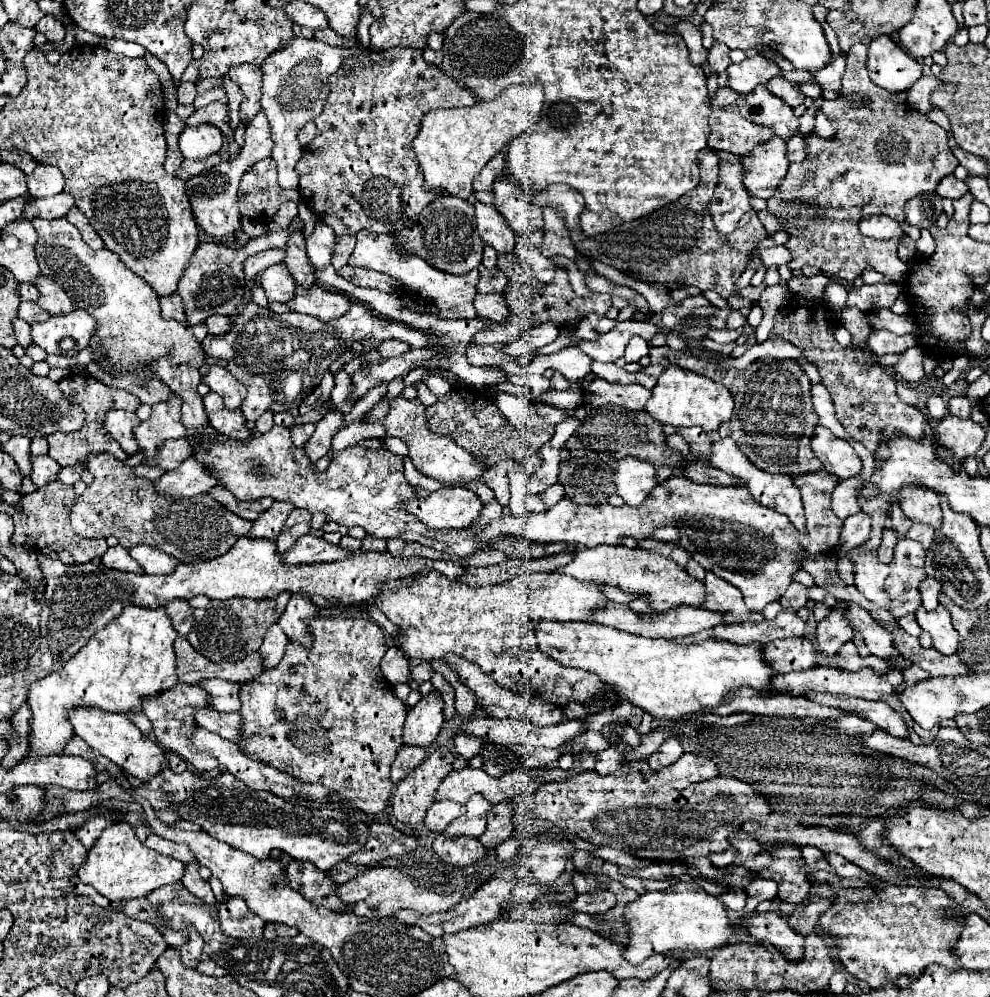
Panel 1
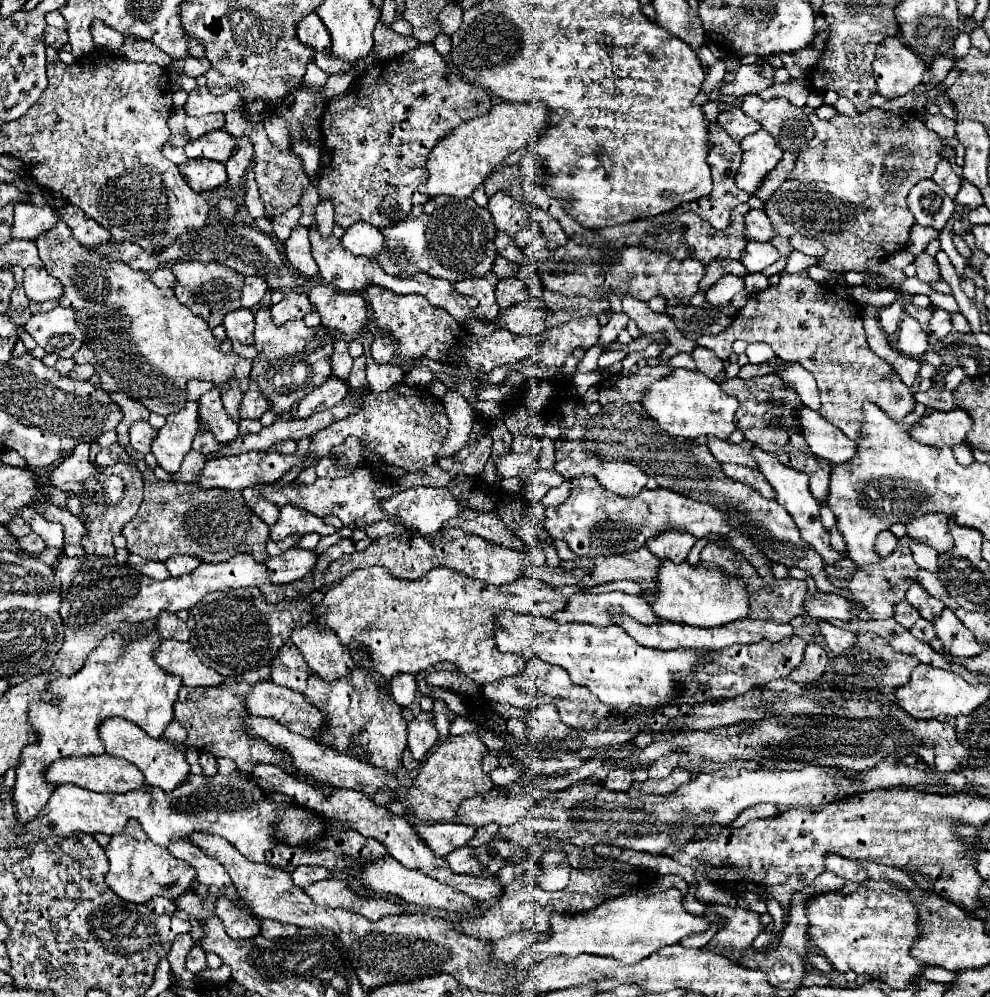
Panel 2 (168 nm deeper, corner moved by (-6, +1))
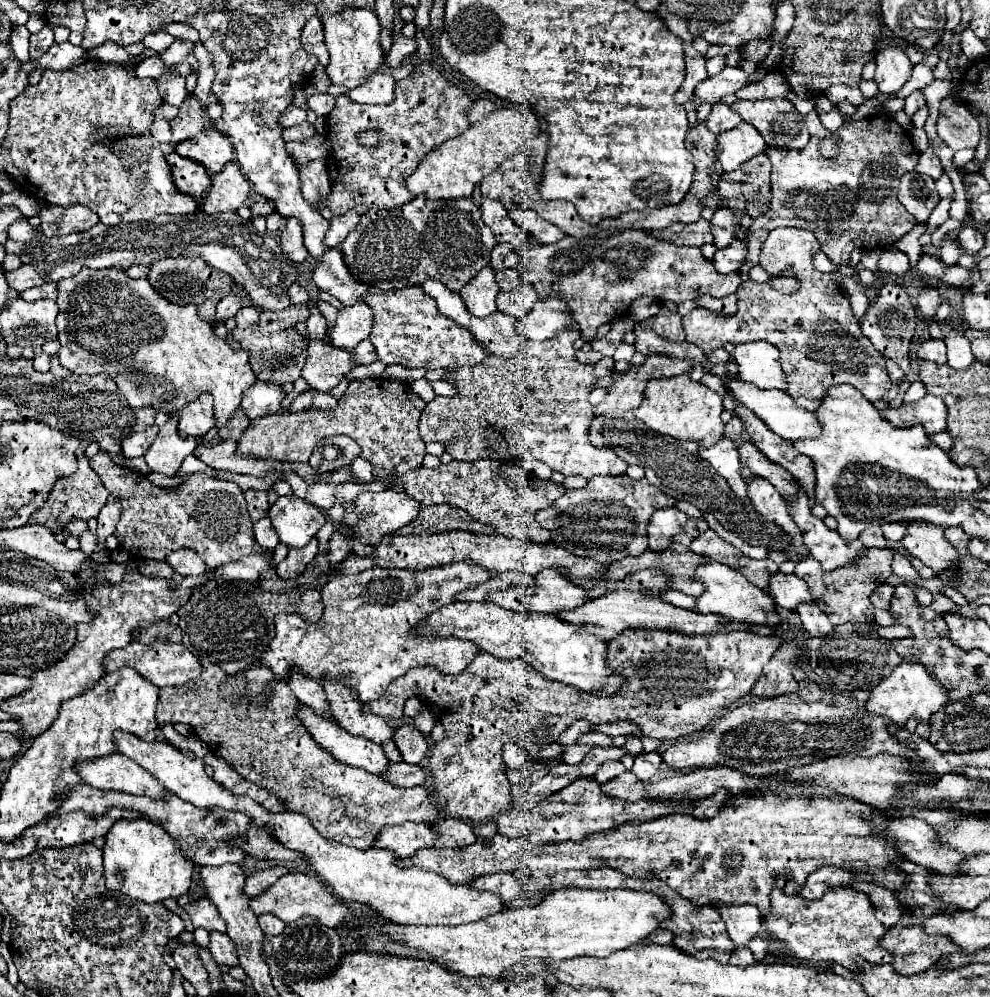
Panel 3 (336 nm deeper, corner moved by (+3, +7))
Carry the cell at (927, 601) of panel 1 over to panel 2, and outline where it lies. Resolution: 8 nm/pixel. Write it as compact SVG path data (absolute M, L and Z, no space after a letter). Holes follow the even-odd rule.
M912 584L912 588L908 588L906 592L906 600L920 612L920 616L924 620L934 620L942 610L944 604L940 600L936 600L934 596L930 596L924 588L920 588L920 584Z

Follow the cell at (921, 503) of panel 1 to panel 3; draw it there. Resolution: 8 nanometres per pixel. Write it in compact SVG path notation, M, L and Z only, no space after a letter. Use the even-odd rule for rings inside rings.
M923 520L911 522L907 526L903 546L911 556L919 558L923 564L935 570L935 576L941 576L943 570L959 568L961 558L957 550L945 540L943 528L937 524L923 522Z

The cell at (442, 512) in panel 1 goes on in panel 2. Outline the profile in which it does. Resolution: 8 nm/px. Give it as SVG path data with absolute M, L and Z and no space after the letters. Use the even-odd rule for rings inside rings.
M412 488L412 490L396 492L396 496L384 500L382 508L388 514L396 514L402 520L404 528L408 528L408 530L418 528L420 534L434 534L436 530L442 528L444 522L448 522L452 516L458 516L462 510L466 510L462 500L452 496L452 492L448 492L448 488Z

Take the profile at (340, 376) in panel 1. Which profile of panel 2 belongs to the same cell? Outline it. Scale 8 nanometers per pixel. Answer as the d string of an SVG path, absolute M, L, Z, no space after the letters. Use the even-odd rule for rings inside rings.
M342 338L336 340L332 360L334 360L334 364L336 364L336 366L334 366L334 374L336 374L340 380L348 382L348 376L350 376L350 372L352 372L352 364L354 364L354 358L348 354L348 342L346 342L346 340L342 340Z

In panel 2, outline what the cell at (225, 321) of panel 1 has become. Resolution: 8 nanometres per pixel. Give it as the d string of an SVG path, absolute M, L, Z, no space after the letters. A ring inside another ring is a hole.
M240 308L234 312L228 312L224 318L226 338L228 340L240 340L242 344L252 344L252 332L254 332L254 316L250 310Z

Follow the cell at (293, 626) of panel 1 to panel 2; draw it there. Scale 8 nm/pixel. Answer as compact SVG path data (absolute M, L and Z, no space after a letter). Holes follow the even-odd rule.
M316 622L294 626L290 640L298 646L310 670L324 680L336 680L354 670L348 648L336 640L334 632L328 632L328 628L322 630Z

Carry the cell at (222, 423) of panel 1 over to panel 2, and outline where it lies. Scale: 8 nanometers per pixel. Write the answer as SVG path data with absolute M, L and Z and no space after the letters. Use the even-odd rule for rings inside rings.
M212 388L210 392L202 394L198 414L200 414L200 424L204 424L210 432L214 432L218 442L226 444L226 442L232 442L238 438L240 426L224 410L218 388Z

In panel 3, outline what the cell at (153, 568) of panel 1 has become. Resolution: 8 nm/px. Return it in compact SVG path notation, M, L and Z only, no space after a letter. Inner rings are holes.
M187 548L171 552L171 554L165 558L165 562L167 562L175 572L179 572L181 576L199 576L199 574L207 572L207 566L201 562L199 554L195 554L193 550L187 550Z

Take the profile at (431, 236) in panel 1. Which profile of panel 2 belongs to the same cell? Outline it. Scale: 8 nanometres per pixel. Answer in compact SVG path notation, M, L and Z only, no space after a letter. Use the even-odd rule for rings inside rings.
M452 196L430 198L426 204L412 208L406 220L386 226L380 232L386 238L386 252L380 254L378 264L384 268L384 272L394 276L414 276L418 272L426 272L428 276L434 278L446 278L450 282L458 282L474 276L486 276L492 270L496 258L494 248L496 226L492 224L490 212L478 206L472 198L452 198Z

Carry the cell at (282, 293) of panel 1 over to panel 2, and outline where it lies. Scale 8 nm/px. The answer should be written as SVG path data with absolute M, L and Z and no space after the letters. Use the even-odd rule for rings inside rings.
M288 290L288 292L284 292L282 302L272 306L270 310L272 310L274 324L284 324L288 320L304 318L304 314L312 312L312 304L310 304L310 300L308 300L308 296L304 292Z

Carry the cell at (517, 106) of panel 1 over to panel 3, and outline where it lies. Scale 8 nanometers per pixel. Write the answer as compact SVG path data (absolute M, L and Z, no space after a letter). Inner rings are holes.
M499 108L485 120L473 124L465 134L447 140L443 146L429 152L415 174L407 180L407 188L415 196L425 196L429 200L457 200L473 194L473 188L493 170L499 168L503 160L519 152L521 146L539 134L539 122L529 108Z

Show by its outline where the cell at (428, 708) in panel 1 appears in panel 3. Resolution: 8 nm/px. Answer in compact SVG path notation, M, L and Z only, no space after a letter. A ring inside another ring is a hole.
M405 724L399 730L395 730L393 742L397 744L403 756L403 762L407 764L419 764L425 758L427 748L429 748L427 738L413 724Z

